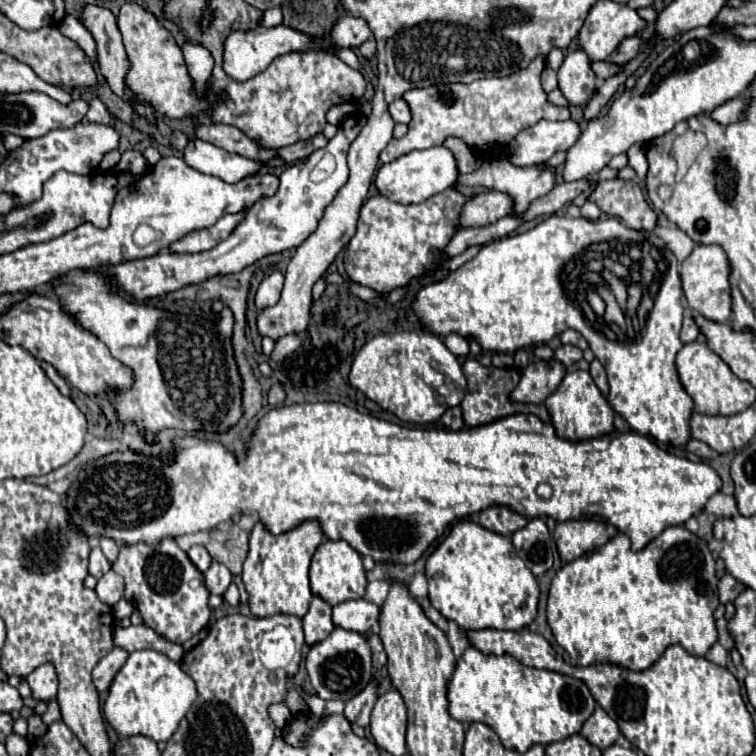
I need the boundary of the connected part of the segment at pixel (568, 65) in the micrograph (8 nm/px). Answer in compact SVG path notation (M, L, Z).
M582 49L566 55L562 67L558 69L558 89L566 97L568 105L576 107L584 107L596 91L596 77L592 77L590 59Z

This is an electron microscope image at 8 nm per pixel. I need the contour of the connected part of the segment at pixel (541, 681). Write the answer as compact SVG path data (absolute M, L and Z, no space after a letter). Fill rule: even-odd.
M468 647L456 665L456 671L448 685L448 701L450 701L450 715L456 721L460 721L460 723L480 721L480 723L490 725L498 733L502 745L506 749L518 751L518 753L528 751L534 743L548 745L548 743L556 743L556 741L562 741L574 733L578 733L582 729L584 721L596 709L596 701L584 681L580 681L572 675L564 675L564 673L556 673L556 671L548 671L548 669L524 667L520 661L516 661L514 657L508 657L508 655L502 655L502 657L484 655L474 647Z

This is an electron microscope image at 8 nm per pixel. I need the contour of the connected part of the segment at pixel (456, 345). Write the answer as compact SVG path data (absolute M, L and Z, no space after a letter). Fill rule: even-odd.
M452 333L452 335L444 337L444 343L446 343L446 345L448 345L448 349L450 349L456 357L460 357L460 359L464 359L464 357L468 357L468 355L470 355L468 341L466 341L464 337L456 335L456 333Z

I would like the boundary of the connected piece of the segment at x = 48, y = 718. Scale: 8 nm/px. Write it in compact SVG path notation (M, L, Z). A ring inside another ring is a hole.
M50 701L46 713L42 715L42 721L44 721L46 725L52 725L52 723L56 723L56 721L60 721L60 719L62 719L62 715L60 715L58 703L56 703L56 701Z

